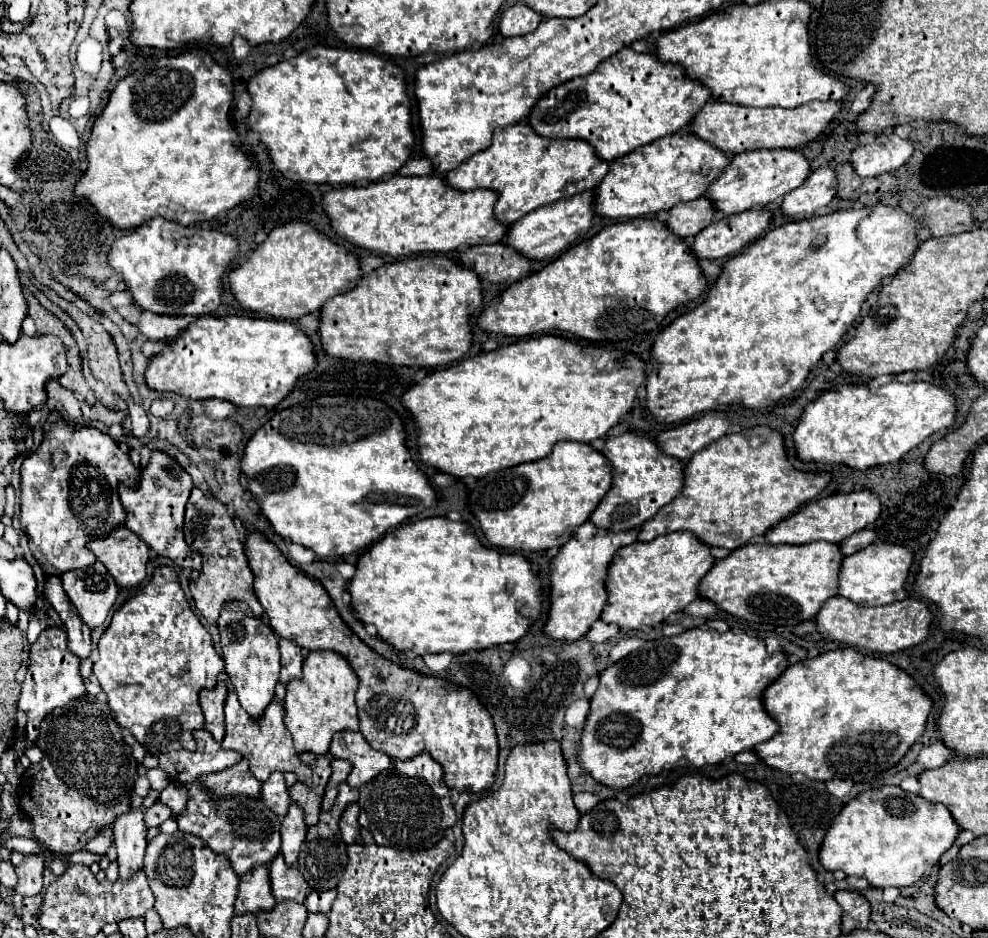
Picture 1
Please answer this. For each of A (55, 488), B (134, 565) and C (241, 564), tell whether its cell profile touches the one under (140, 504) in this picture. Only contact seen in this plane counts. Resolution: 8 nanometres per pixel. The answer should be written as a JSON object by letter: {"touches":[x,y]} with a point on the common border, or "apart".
{"A":{"touches":[121,501]},"B":{"touches":[137,536]},"C":{"touches":[184,536]}}

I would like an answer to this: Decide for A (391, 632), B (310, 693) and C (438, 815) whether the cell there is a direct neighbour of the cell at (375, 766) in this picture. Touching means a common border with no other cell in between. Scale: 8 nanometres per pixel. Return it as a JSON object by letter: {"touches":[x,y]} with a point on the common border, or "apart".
{"A":"apart","B":{"touches":[338,732]},"C":{"touches":[378,774]}}

